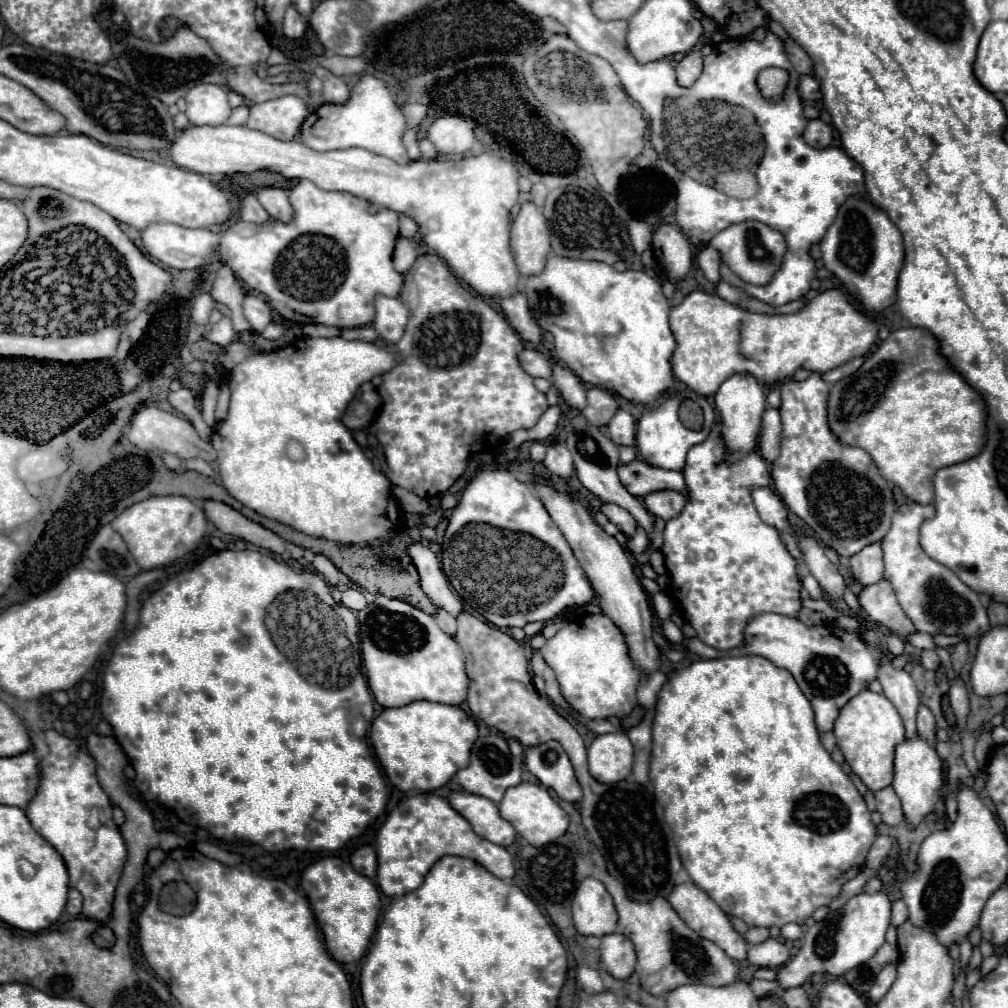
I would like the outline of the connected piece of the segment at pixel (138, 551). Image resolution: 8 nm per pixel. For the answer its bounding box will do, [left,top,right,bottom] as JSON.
[111,496,207,570]

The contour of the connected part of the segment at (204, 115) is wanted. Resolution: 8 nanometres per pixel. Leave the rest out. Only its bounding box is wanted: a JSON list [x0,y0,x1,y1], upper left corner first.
[187,84,231,126]

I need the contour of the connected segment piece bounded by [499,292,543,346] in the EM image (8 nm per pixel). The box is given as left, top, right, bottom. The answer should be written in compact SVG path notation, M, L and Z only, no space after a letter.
M523 292L511 296L511 298L505 298L505 300L499 300L499 306L501 310L505 312L507 320L511 322L513 330L521 336L521 340L525 344L533 344L533 346L541 346L541 340L543 340L543 330L541 326L531 318L531 312L529 312L529 306L527 306L527 298Z

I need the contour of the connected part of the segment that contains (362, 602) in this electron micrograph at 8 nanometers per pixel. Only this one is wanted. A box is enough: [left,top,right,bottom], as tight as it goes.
[341,588,367,610]

